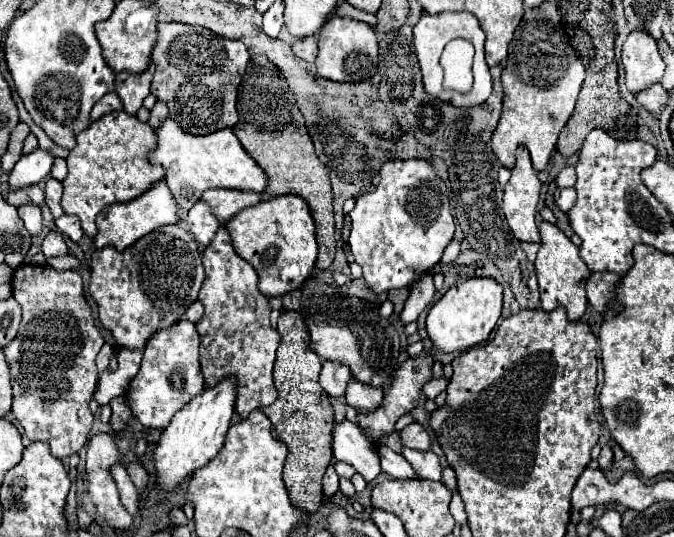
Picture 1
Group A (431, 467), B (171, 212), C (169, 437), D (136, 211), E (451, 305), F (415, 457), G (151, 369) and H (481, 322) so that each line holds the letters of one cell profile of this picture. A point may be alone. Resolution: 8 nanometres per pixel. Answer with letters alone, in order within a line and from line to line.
A F
B D
C
E H
G

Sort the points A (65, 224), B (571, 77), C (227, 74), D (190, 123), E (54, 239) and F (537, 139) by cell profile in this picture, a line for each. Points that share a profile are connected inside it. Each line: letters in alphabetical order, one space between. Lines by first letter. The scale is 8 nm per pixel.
A
B F
C D
E

